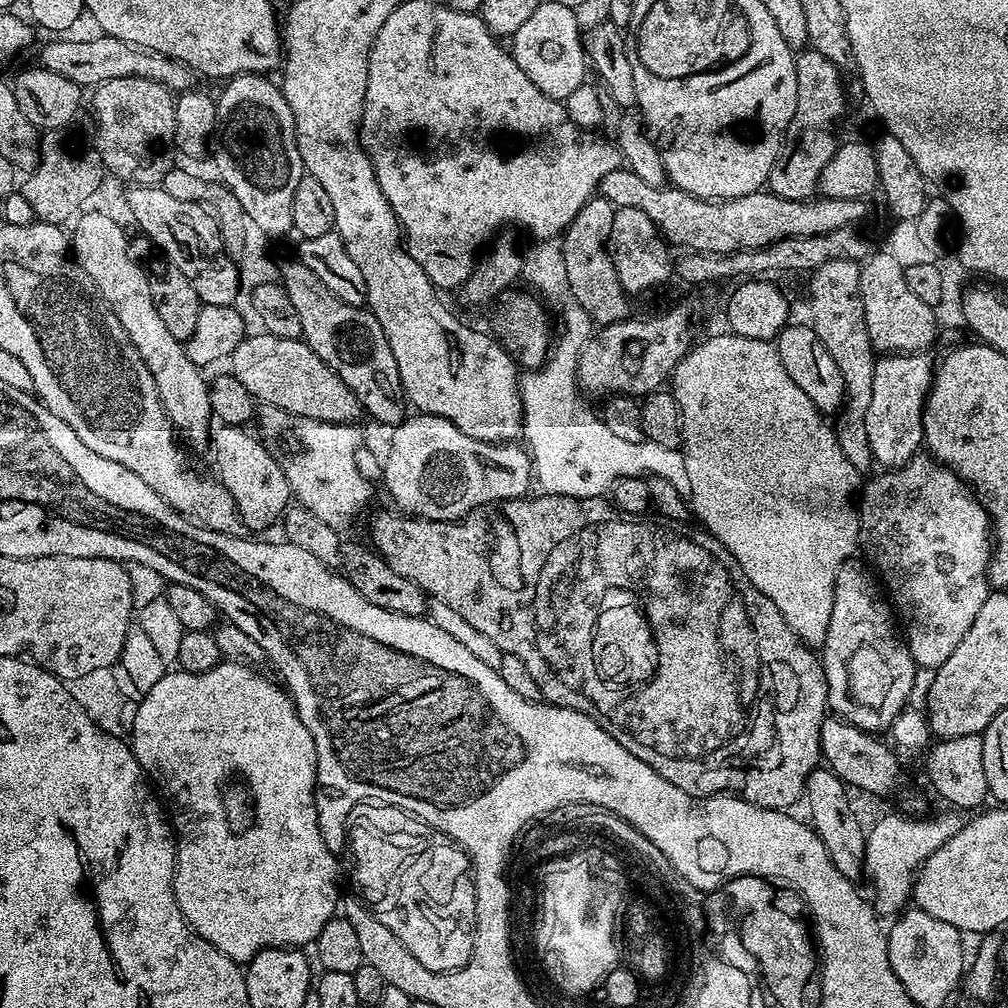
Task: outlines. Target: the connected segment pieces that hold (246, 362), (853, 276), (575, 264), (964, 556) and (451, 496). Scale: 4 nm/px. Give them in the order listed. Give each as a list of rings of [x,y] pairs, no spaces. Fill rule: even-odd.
[[[245,335],[230,357],[230,375],[246,386],[253,401],[260,403],[261,400],[261,405],[280,408],[293,418],[317,420],[323,424],[352,424],[362,416],[360,403],[350,386],[346,386],[303,339],[259,335]]]
[[[831,260],[818,266],[807,280],[808,308],[812,311],[810,326],[814,334],[818,334],[822,346],[830,350],[830,358],[838,365],[844,383],[844,403],[834,420],[838,446],[842,446],[842,454],[846,454],[850,466],[864,474],[874,464],[870,438],[866,438],[866,410],[870,410],[870,394],[874,394],[874,366],[878,356],[866,330],[860,269],[861,265],[854,260]]]
[[[596,194],[594,198],[585,199],[582,210],[570,222],[570,226],[562,233],[562,247],[566,258],[566,278],[571,299],[578,302],[586,310],[586,314],[597,325],[617,324],[633,315],[628,305],[629,293],[624,291],[618,282],[618,274],[614,270],[614,262],[608,253],[610,226],[614,226],[616,205]]]
[[[917,454],[900,468],[879,474],[863,485],[864,493],[862,488],[858,496],[859,547],[872,559],[871,567],[878,576],[880,571],[879,579],[894,608],[896,603],[898,624],[914,662],[922,668],[938,669],[954,654],[958,642],[966,638],[966,630],[970,630],[988,597],[990,517],[971,487],[951,467],[931,455]]]
[[[409,415],[391,429],[392,445],[388,457],[383,457],[384,476],[392,491],[392,500],[403,515],[417,520],[458,520],[487,504],[502,500],[519,500],[529,495],[528,487],[534,484],[532,457],[519,443],[491,444],[462,434],[454,422],[437,416]]]

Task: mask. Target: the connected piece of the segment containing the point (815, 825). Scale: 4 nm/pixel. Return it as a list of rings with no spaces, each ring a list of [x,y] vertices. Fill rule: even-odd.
[[[818,766],[809,774],[808,781],[804,787],[803,799],[808,800],[808,812],[812,815],[810,819],[810,827],[818,833],[822,838],[822,846],[826,846],[826,854],[830,854],[830,862],[834,862],[834,866],[838,866],[838,870],[846,879],[853,882],[859,881],[859,876],[865,875],[864,859],[866,858],[866,824],[856,817],[856,812],[852,809],[852,804],[848,801],[849,785],[838,778],[838,774],[834,774],[832,769],[827,766]]]

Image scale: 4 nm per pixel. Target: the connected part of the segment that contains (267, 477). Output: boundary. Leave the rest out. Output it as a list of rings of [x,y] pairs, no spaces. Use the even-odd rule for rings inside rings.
[[[226,424],[217,427],[210,436],[210,453],[216,459],[215,475],[230,490],[243,527],[268,528],[283,517],[293,499],[292,487],[284,473],[284,465],[272,457],[259,435],[251,436],[244,426]]]

